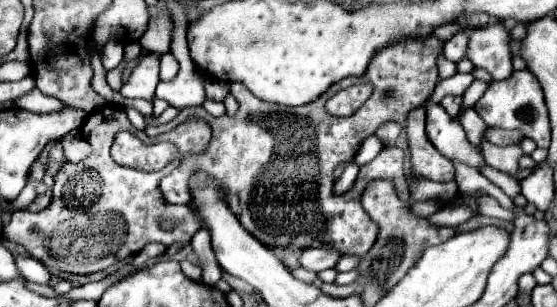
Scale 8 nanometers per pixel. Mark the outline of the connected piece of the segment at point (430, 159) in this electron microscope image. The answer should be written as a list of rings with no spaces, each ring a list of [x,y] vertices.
[[[415,108],[405,122],[409,152],[413,162],[413,174],[419,178],[449,182],[453,180],[453,164],[435,150],[435,146],[425,136],[425,108]]]

